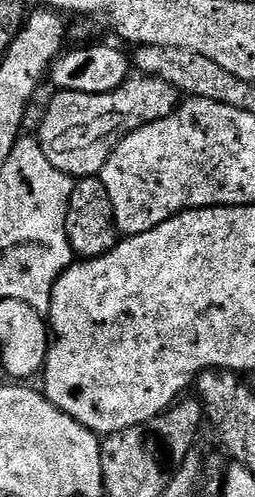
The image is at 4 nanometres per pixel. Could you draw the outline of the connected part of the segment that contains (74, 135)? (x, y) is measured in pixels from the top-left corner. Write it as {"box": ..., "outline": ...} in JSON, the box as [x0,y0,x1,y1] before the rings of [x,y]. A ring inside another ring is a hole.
{"box":[37,75,181,177],"outline":[[[151,75],[128,77],[119,88],[109,93],[77,93],[76,91],[61,91],[52,94],[51,104],[43,115],[43,124],[39,127],[37,138],[45,157],[57,169],[61,169],[72,177],[95,177],[102,172],[105,161],[117,149],[117,145],[129,133],[149,125],[153,121],[161,121],[174,113],[181,103],[181,92],[169,81],[155,78]]]}

